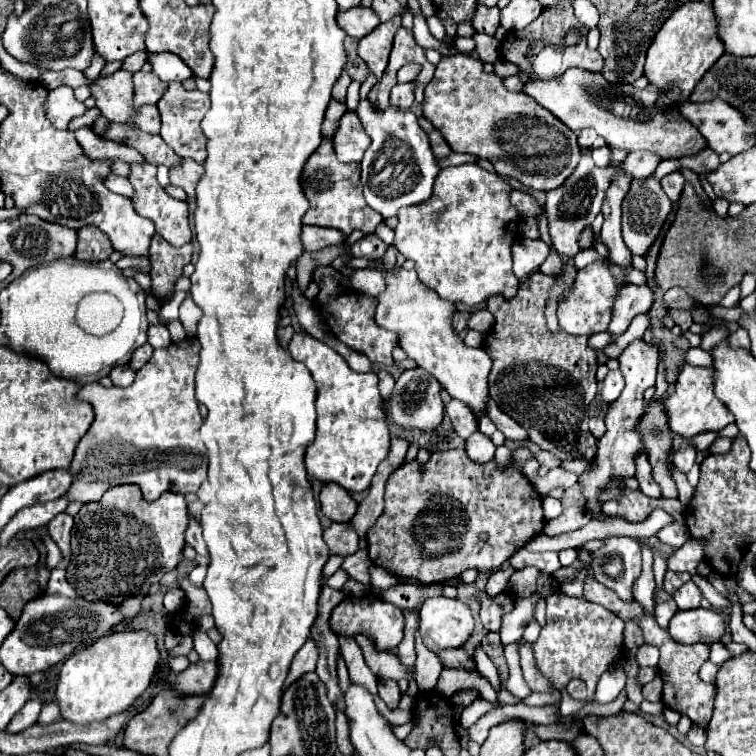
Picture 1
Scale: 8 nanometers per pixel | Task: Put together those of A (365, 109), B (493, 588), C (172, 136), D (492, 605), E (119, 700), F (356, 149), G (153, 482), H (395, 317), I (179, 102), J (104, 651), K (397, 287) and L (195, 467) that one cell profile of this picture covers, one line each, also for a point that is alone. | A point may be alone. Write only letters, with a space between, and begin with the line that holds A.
A
B
C I
D
E J
F
G L
H K

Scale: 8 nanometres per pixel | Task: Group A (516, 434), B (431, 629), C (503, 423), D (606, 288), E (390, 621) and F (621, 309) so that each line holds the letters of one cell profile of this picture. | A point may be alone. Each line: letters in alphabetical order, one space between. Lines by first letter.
A C
B
D
E
F

